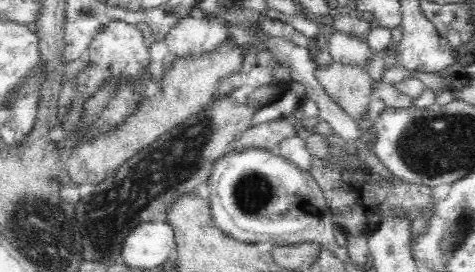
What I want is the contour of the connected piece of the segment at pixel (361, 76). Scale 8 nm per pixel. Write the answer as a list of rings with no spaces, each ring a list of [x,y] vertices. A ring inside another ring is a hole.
[[[335,63],[328,67],[317,66],[314,75],[340,110],[347,114],[347,118],[357,123],[365,122],[368,104],[374,98],[371,95],[374,82],[366,69],[345,68]]]

